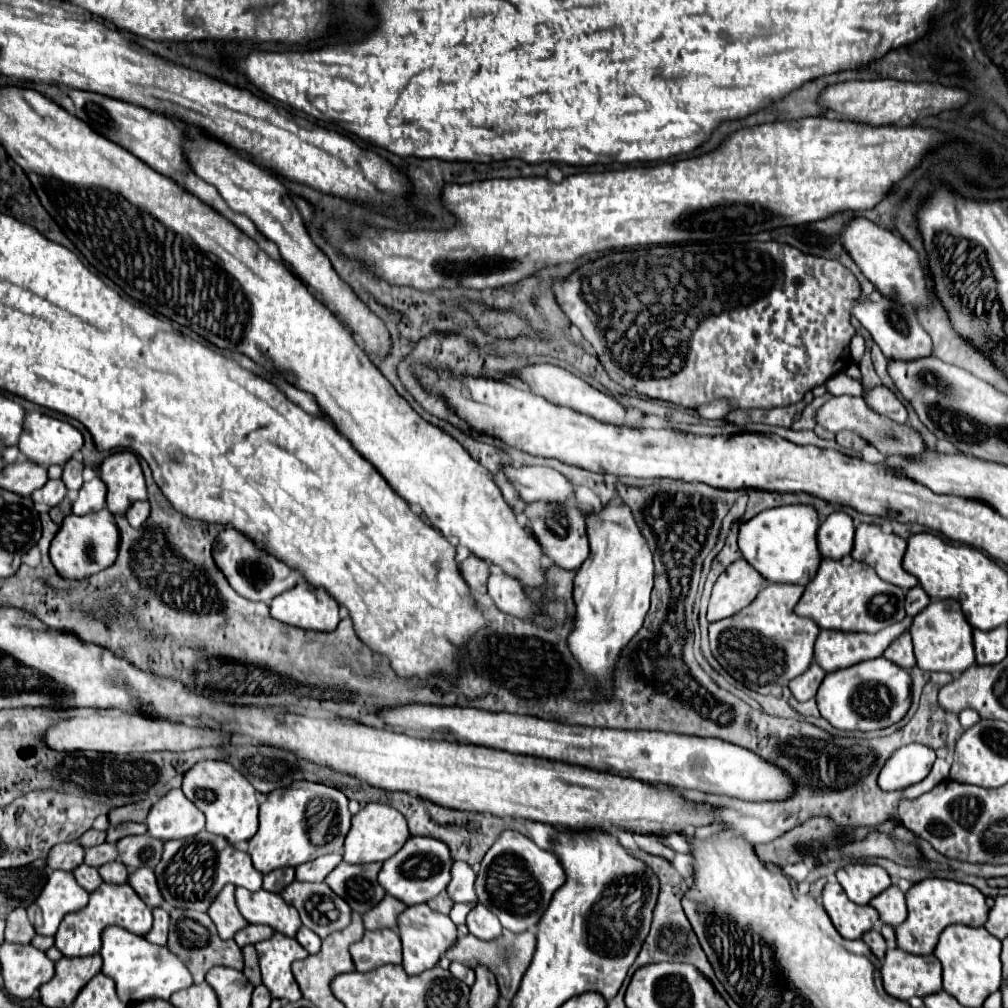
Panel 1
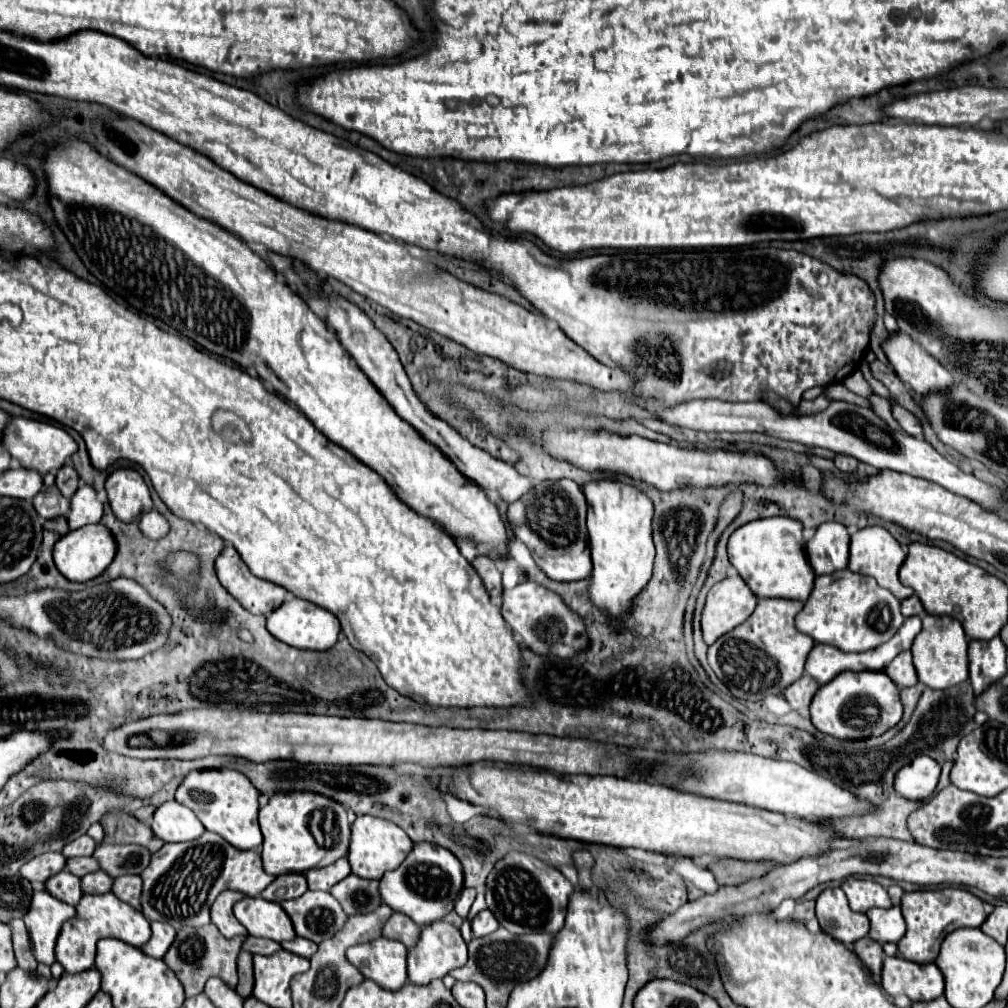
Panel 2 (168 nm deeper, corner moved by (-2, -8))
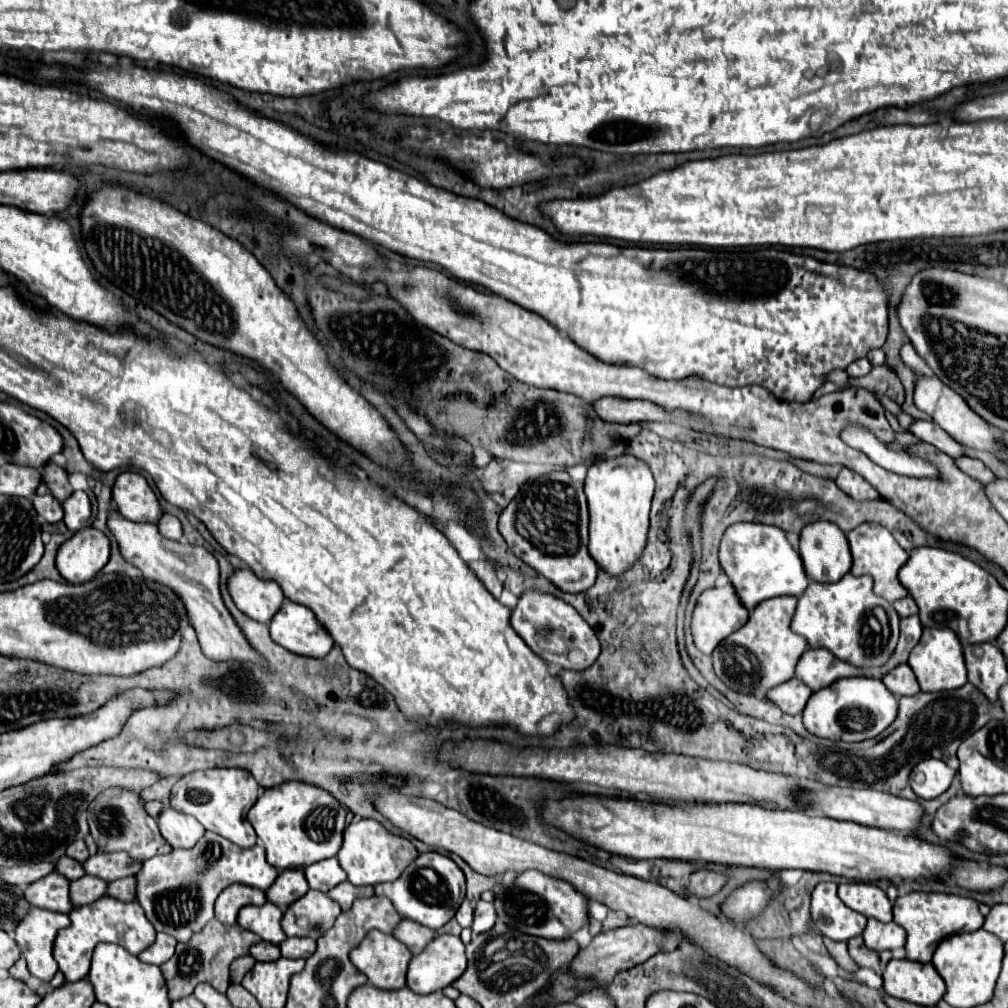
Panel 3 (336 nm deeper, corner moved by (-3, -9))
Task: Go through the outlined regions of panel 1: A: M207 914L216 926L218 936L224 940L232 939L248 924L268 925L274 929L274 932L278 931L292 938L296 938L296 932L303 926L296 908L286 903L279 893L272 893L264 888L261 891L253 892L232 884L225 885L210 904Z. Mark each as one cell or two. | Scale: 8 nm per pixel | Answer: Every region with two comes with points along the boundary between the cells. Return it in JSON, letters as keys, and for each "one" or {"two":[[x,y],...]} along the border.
{"A":{"two":[[237,887],[234,892],[235,904],[241,916],[248,923]]}}

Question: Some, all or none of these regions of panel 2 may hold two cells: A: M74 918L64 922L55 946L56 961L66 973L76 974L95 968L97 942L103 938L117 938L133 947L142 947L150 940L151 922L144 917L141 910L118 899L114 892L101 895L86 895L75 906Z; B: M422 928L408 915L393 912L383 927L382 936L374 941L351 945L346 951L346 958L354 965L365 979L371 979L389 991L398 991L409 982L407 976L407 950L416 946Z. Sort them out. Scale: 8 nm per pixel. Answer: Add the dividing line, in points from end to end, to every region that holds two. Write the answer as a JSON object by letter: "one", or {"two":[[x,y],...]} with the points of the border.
{"A":"one","B":{"two":[[382,936],[399,940],[407,949]]}}

